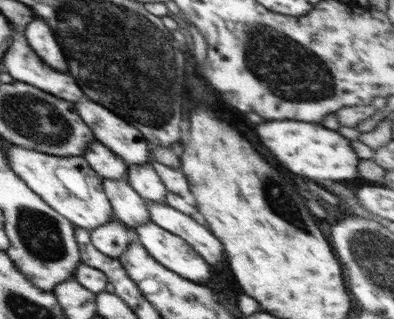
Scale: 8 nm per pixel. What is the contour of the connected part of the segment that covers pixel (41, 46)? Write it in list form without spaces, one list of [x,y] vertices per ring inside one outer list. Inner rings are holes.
[[[40,17],[34,18],[28,26],[26,26],[26,38],[30,42],[30,46],[34,48],[36,54],[40,54],[40,58],[54,70],[68,70],[66,60],[62,56],[62,48],[56,42],[52,28],[40,20]]]

